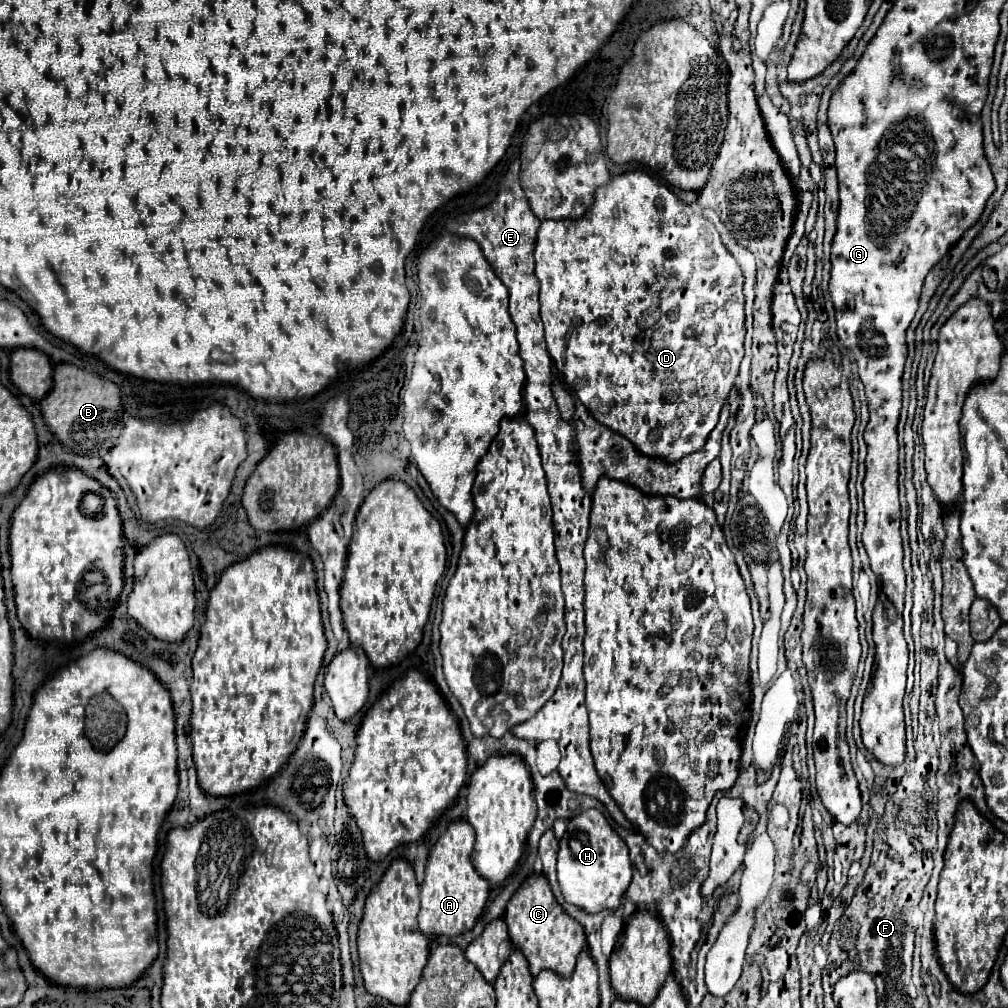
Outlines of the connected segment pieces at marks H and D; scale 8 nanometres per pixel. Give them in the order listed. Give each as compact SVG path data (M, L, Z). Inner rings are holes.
M586 810L568 822L568 830L560 840L558 850L558 884L568 904L574 904L590 914L602 910L618 910L622 896L632 880L632 862L626 842L612 830L608 820L598 810Z
M626 172L614 176L610 184L598 188L596 200L586 216L580 220L546 220L540 224L536 248L536 276L540 280L540 316L546 330L548 352L556 368L564 374L566 384L586 410L604 426L626 436L634 448L650 458L662 458L670 464L680 458L698 452L712 428L718 424L722 404L732 390L732 382L738 376L740 362L744 358L744 294L742 294L742 270L734 256L724 248L720 236L710 220L694 212L692 206L680 202L680 198L666 186L650 178L646 172Z

